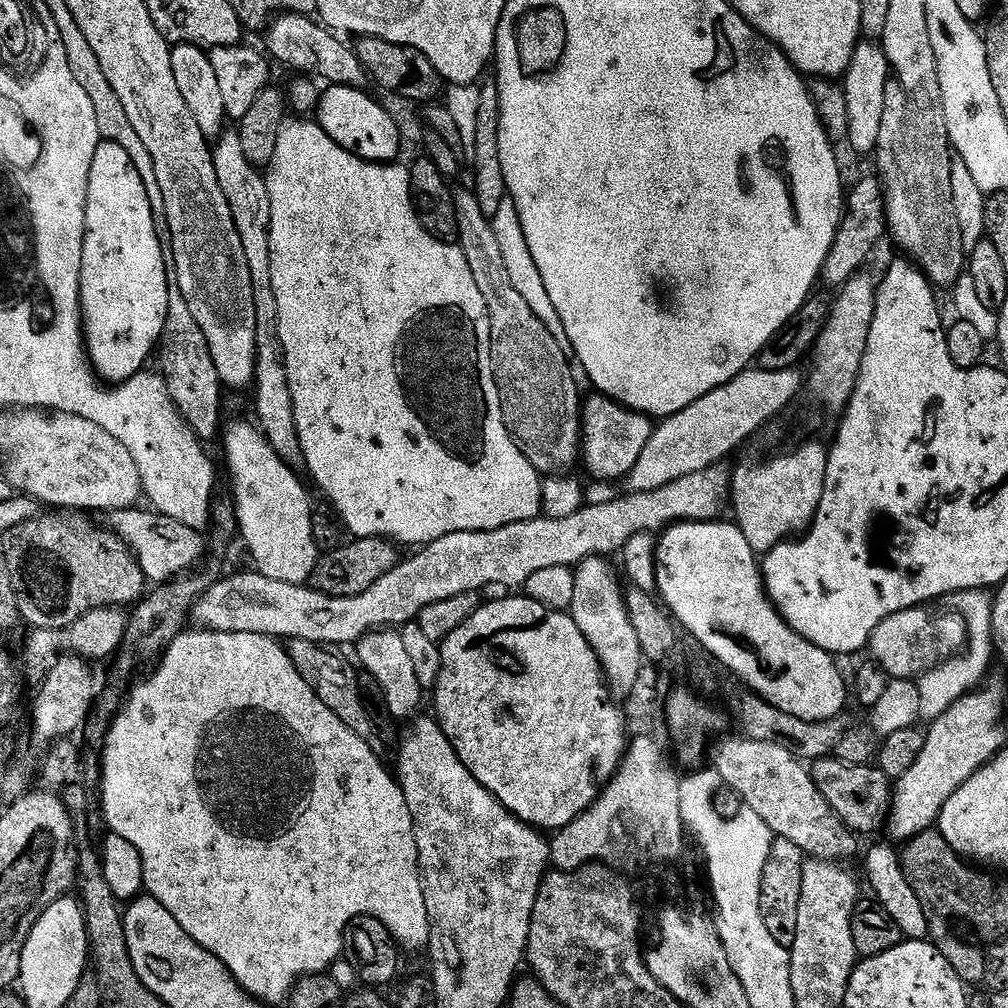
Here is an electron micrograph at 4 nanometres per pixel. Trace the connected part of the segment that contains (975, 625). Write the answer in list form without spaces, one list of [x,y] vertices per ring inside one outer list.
[[[987,591],[958,592],[951,597],[951,607],[959,613],[968,626],[967,639],[972,644],[972,660],[960,660],[953,658],[946,664],[941,664],[932,672],[921,676],[918,681],[920,690],[920,714],[929,721],[937,720],[958,698],[962,698],[967,692],[973,691],[985,679],[984,671],[994,656],[994,633],[992,631],[992,609],[994,600]]]

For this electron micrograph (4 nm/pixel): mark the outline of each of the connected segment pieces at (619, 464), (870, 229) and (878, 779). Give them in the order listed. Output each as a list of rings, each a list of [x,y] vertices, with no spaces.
[[[592,394],[589,400],[587,397],[582,404],[582,464],[588,467],[588,476],[592,480],[623,481],[634,470],[646,444],[650,442],[653,431],[653,421],[641,412],[631,412],[609,396]]]
[[[868,176],[856,185],[851,185],[846,196],[844,217],[840,229],[830,248],[830,254],[820,271],[820,280],[828,288],[839,290],[853,278],[865,271],[864,263],[872,256],[872,251],[880,244],[880,239],[888,232],[888,210],[884,196],[884,186],[879,179]]]
[[[829,758],[817,760],[811,765],[812,781],[818,786],[822,798],[830,802],[834,814],[838,814],[840,821],[851,832],[861,837],[868,836],[885,827],[888,817],[892,815],[893,781],[878,766],[863,764],[862,766],[850,766],[840,760]]]

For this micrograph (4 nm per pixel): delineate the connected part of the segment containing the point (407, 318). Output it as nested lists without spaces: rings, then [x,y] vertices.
[[[288,118],[288,119],[285,119],[285,121],[284,121],[284,125],[283,125],[283,126],[282,126],[282,130],[281,130],[281,131],[280,131],[280,133],[279,133],[279,134],[278,134],[278,147],[276,147],[276,148],[275,148],[275,150],[274,150],[274,158],[273,158],[273,159],[272,159],[272,163],[271,163],[271,164],[269,164],[269,165],[268,165],[268,167],[267,167],[267,169],[266,169],[266,179],[267,179],[267,181],[268,181],[268,193],[269,193],[269,194],[270,194],[270,270],[271,270],[271,271],[272,271],[272,274],[271,274],[271,281],[272,281],[272,282],[274,282],[274,298],[278,298],[278,338],[282,338],[282,346],[283,346],[283,347],[284,347],[284,357],[285,357],[285,358],[286,358],[286,374],[287,374],[287,375],[288,375],[288,385],[289,385],[289,386],[290,386],[290,398],[291,398],[291,399],[292,399],[292,401],[293,401],[293,402],[294,402],[294,422],[295,422],[295,423],[296,423],[296,429],[297,429],[297,430],[298,430],[298,442],[299,442],[299,443],[300,443],[300,454],[301,454],[301,457],[302,457],[302,464],[305,464],[305,466],[306,466],[306,467],[308,467],[308,472],[309,472],[309,474],[310,474],[310,475],[312,475],[312,480],[313,480],[313,482],[314,482],[314,483],[316,483],[316,488],[317,488],[317,490],[318,490],[318,491],[320,491],[320,492],[321,492],[321,494],[322,494],[322,495],[324,495],[324,496],[325,496],[325,498],[326,498],[326,499],[328,499],[328,500],[329,500],[329,502],[330,502],[330,503],[332,503],[332,508],[333,508],[333,509],[332,509],[332,508],[331,508],[331,511],[332,511],[332,512],[333,512],[333,513],[335,513],[335,515],[336,515],[336,516],[337,516],[337,517],[338,517],[338,520],[339,520],[339,523],[340,523],[340,524],[341,524],[341,525],[343,525],[343,527],[344,527],[344,528],[345,528],[345,529],[347,529],[347,531],[348,531],[348,532],[349,532],[349,533],[351,533],[351,532],[350,532],[350,531],[352,531],[352,532],[353,532],[353,533],[352,533],[352,534],[351,534],[351,535],[352,535],[352,536],[353,536],[353,537],[356,537],[356,538],[363,538],[363,537],[365,537],[365,536],[383,536],[383,537],[384,537],[384,539],[385,539],[385,540],[390,540],[390,541],[393,541],[393,542],[395,542],[395,543],[396,543],[396,544],[397,544],[397,545],[400,545],[400,546],[405,546],[405,545],[404,545],[404,544],[416,544],[416,545],[412,545],[412,546],[423,546],[423,545],[425,545],[425,544],[429,544],[429,543],[430,543],[430,542],[434,542],[434,541],[435,541],[435,540],[437,540],[437,539],[438,539],[438,538],[446,538],[446,534],[458,534],[458,533],[459,533],[459,532],[493,532],[493,531],[494,531],[494,530],[498,530],[498,529],[499,529],[499,528],[504,528],[504,527],[505,527],[505,526],[507,526],[507,525],[508,525],[508,524],[524,524],[524,523],[526,523],[526,522],[527,522],[527,520],[534,520],[534,519],[537,519],[537,517],[539,517],[539,516],[540,516],[540,515],[541,515],[541,512],[542,512],[542,505],[543,505],[543,503],[544,503],[544,490],[543,490],[543,487],[542,487],[542,477],[541,477],[541,475],[540,475],[540,473],[539,473],[539,472],[537,472],[537,471],[536,471],[536,468],[535,468],[535,467],[534,467],[534,466],[533,466],[533,465],[532,465],[532,463],[531,463],[531,462],[529,462],[529,461],[528,461],[528,460],[527,460],[527,459],[526,459],[526,457],[525,457],[525,456],[524,456],[524,455],[522,455],[522,453],[520,453],[520,451],[519,451],[519,450],[518,450],[518,446],[517,446],[517,445],[516,445],[516,443],[515,443],[515,442],[514,442],[514,438],[513,438],[513,437],[512,437],[512,435],[511,435],[511,434],[510,434],[510,430],[509,430],[509,429],[508,429],[508,427],[507,427],[507,426],[506,426],[506,422],[505,422],[505,421],[504,421],[504,415],[503,415],[503,414],[502,414],[502,402],[501,402],[501,401],[500,401],[500,395],[499,395],[499,394],[498,394],[498,386],[497,386],[497,385],[496,385],[496,379],[495,379],[495,378],[494,378],[494,370],[493,370],[493,369],[492,369],[492,335],[491,335],[491,334],[490,334],[490,314],[489,314],[489,313],[488,313],[488,311],[487,311],[487,310],[486,310],[486,298],[482,298],[482,290],[478,290],[478,282],[474,282],[474,274],[472,274],[472,273],[471,273],[471,272],[470,272],[470,262],[466,262],[466,254],[462,254],[462,250],[461,250],[461,249],[460,249],[460,247],[458,247],[458,246],[457,246],[457,245],[456,245],[456,244],[447,244],[447,243],[446,243],[446,242],[442,242],[442,241],[441,241],[441,240],[439,240],[439,239],[438,239],[438,238],[434,238],[434,237],[433,237],[433,236],[432,236],[432,235],[431,235],[431,234],[429,234],[429,233],[428,233],[428,232],[427,232],[427,230],[425,230],[425,229],[424,229],[424,227],[423,227],[423,226],[422,226],[422,222],[421,222],[421,221],[420,221],[420,220],[419,220],[419,218],[417,218],[417,217],[416,217],[416,205],[415,205],[415,204],[413,204],[413,202],[412,202],[412,174],[411,174],[411,171],[409,171],[409,169],[408,169],[408,168],[407,168],[407,167],[405,167],[405,168],[403,168],[403,166],[402,166],[402,165],[400,165],[400,162],[393,162],[393,163],[372,163],[372,162],[370,162],[370,161],[366,161],[366,160],[363,160],[363,159],[362,159],[362,158],[360,158],[360,157],[358,157],[358,156],[356,156],[356,155],[355,155],[355,154],[353,154],[353,153],[348,153],[348,152],[347,152],[347,150],[346,150],[346,149],[343,149],[343,148],[342,148],[342,146],[340,146],[340,145],[339,145],[339,144],[337,144],[337,143],[336,143],[336,142],[334,142],[334,140],[333,140],[333,138],[330,138],[330,137],[328,137],[328,136],[327,136],[327,134],[325,134],[325,133],[324,133],[324,131],[323,131],[323,129],[321,129],[321,128],[320,128],[320,125],[319,125],[319,124],[318,124],[318,123],[316,123],[316,122],[313,122],[313,121],[312,121],[312,120],[311,120],[311,119],[308,119],[308,118]]]

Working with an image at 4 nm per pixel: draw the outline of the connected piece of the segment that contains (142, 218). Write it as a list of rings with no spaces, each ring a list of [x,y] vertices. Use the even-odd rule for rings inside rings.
[[[101,140],[90,166],[80,283],[80,314],[84,318],[86,351],[101,381],[115,386],[145,371],[147,364],[144,363],[151,352],[153,355],[157,351],[164,332],[167,309],[166,262],[162,258],[160,236],[156,232],[156,219],[150,210],[146,186],[142,186],[142,178],[138,170],[134,170],[130,154],[126,154],[118,142]]]

